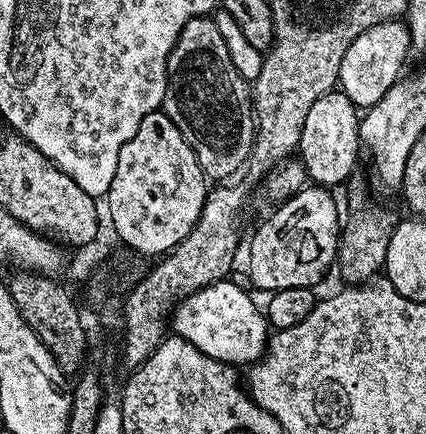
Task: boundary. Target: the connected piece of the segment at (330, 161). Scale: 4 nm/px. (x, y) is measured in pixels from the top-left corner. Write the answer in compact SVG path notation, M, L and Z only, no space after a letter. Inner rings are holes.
M331 91L320 95L316 103L312 103L312 108L308 110L308 119L304 119L304 131L300 131L300 143L296 150L303 167L306 169L306 176L315 186L335 187L341 183L349 182L355 172L354 164L360 157L360 146L358 144L358 122L360 120L359 106L348 99L348 95L341 91Z

